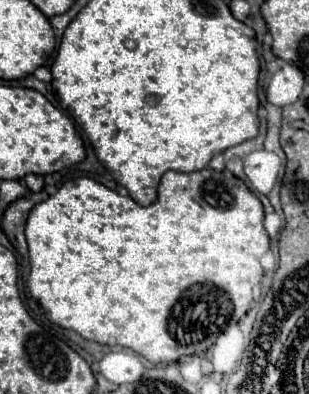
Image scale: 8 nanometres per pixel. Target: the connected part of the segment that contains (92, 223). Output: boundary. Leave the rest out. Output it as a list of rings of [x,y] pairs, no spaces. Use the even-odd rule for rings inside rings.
[[[210,168],[198,170],[198,172],[166,172],[158,186],[158,198],[150,206],[138,206],[130,196],[120,196],[118,192],[94,182],[92,178],[76,178],[66,182],[54,196],[48,200],[36,204],[26,220],[26,240],[30,248],[30,278],[28,278],[28,290],[36,302],[45,311],[48,320],[56,326],[68,328],[78,332],[82,338],[108,344],[108,346],[126,346],[134,352],[142,354],[148,362],[154,364],[168,364],[176,362],[180,356],[188,354],[200,354],[206,348],[210,348],[216,338],[224,332],[228,324],[238,322],[252,304],[252,288],[260,284],[262,280],[262,264],[260,258],[270,250],[270,238],[264,230],[264,206],[258,200],[254,192],[248,190],[248,186],[230,174],[228,170],[214,172]]]

